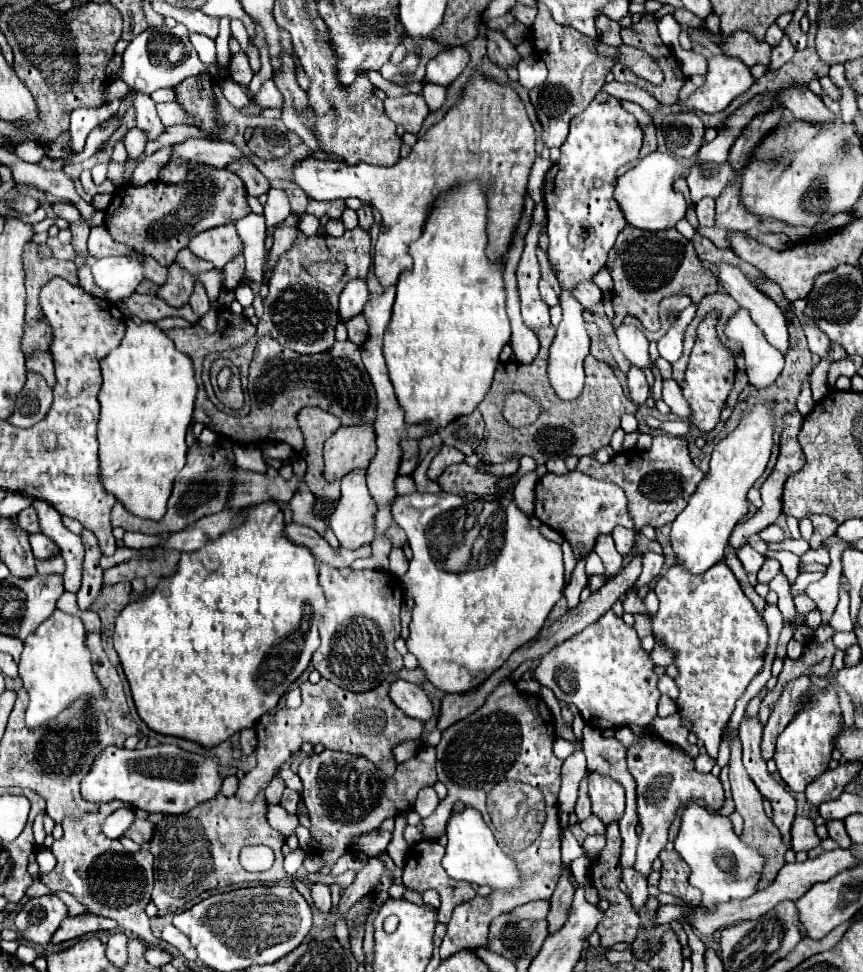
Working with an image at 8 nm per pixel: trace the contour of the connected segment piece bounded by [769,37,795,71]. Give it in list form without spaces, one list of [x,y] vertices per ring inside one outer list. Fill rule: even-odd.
[[[785,37],[783,41],[781,41],[781,45],[779,47],[775,47],[773,51],[771,51],[771,63],[769,63],[769,71],[777,71],[779,67],[783,67],[791,57],[793,57],[793,53],[795,53],[795,47],[789,43],[789,39]]]

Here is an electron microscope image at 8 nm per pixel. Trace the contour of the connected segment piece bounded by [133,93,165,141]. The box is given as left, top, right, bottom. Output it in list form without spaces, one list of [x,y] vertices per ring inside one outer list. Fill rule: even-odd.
[[[137,93],[133,99],[133,105],[137,109],[137,127],[147,135],[147,141],[159,139],[159,135],[165,131],[165,125],[161,123],[161,119],[155,111],[153,99],[149,95]]]

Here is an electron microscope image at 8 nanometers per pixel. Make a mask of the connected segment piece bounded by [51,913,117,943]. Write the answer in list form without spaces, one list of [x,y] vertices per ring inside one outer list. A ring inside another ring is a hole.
[[[93,913],[75,915],[75,917],[69,915],[63,921],[63,927],[59,927],[59,931],[51,937],[51,943],[63,943],[67,939],[75,939],[75,937],[81,937],[81,935],[87,935],[87,933],[93,933],[93,931],[99,931],[99,929],[113,931],[115,927],[117,927],[115,921],[103,919],[103,917],[93,915]]]

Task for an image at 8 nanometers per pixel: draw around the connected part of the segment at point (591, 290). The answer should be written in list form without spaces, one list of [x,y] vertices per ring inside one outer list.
[[[587,281],[587,283],[579,283],[579,287],[575,287],[575,297],[579,299],[579,303],[589,309],[597,303],[601,303],[601,289],[593,283],[593,281]]]

